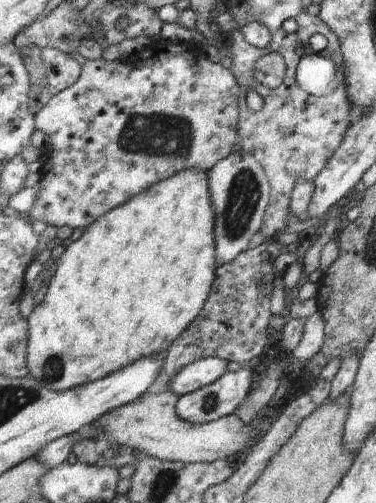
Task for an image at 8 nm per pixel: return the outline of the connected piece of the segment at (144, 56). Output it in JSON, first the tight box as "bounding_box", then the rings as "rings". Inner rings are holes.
{"bounding_box":[26,41,240,232],"rings":[[[160,41],[157,45],[151,45],[144,51],[137,51],[124,60],[106,61],[103,58],[85,60],[81,64],[81,74],[76,83],[68,89],[54,93],[54,97],[44,104],[44,107],[35,115],[35,126],[38,131],[46,135],[46,143],[43,146],[48,153],[42,153],[40,193],[36,195],[34,207],[26,215],[31,221],[42,221],[48,226],[69,227],[76,232],[81,232],[96,219],[106,215],[109,211],[124,205],[132,197],[142,193],[144,189],[160,183],[185,169],[200,169],[204,173],[209,172],[221,159],[230,155],[237,148],[239,107],[238,98],[240,86],[235,75],[222,64],[217,64],[208,59],[204,47],[194,41],[176,42]]]}

